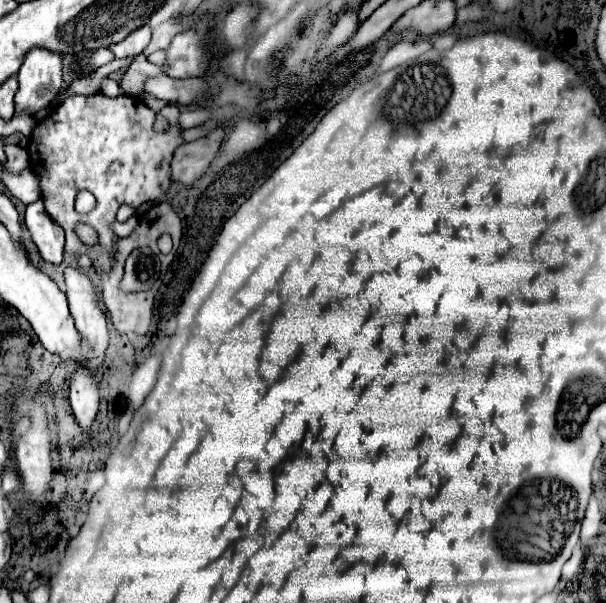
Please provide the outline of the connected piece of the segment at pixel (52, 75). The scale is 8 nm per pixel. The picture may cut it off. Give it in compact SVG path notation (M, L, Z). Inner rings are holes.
M34 47L24 57L18 71L20 89L16 93L16 111L34 115L46 109L62 87L62 57L60 53Z

